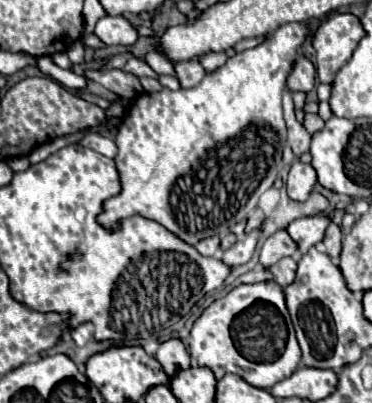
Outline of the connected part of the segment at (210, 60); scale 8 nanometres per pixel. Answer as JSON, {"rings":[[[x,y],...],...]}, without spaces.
{"rings":[[[213,53],[213,55],[205,55],[205,59],[201,59],[201,65],[207,73],[213,73],[217,71],[223,63],[227,61],[227,55],[225,53]]]}

